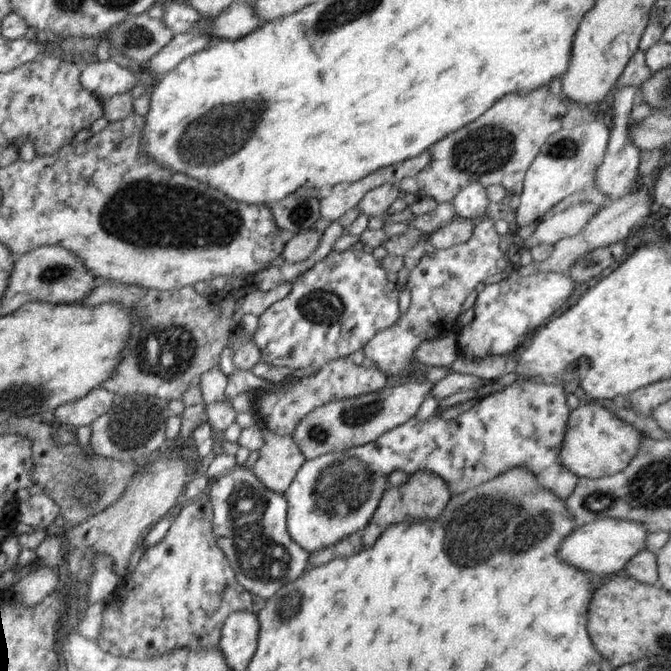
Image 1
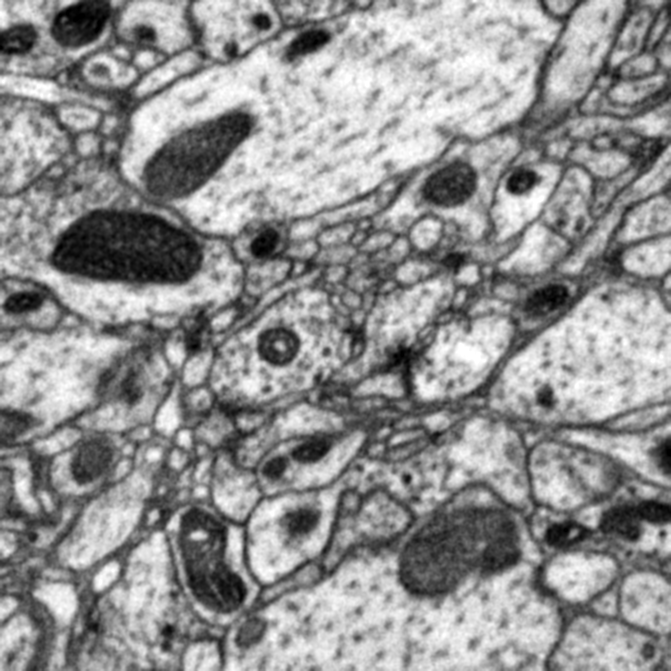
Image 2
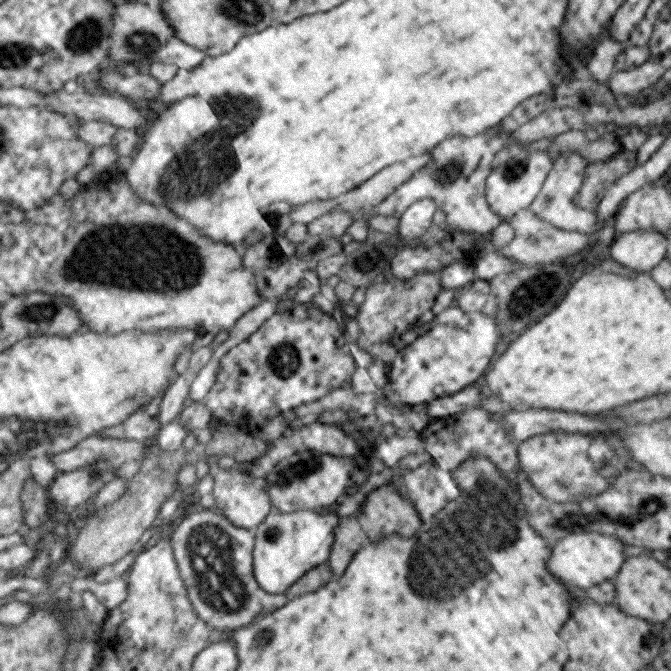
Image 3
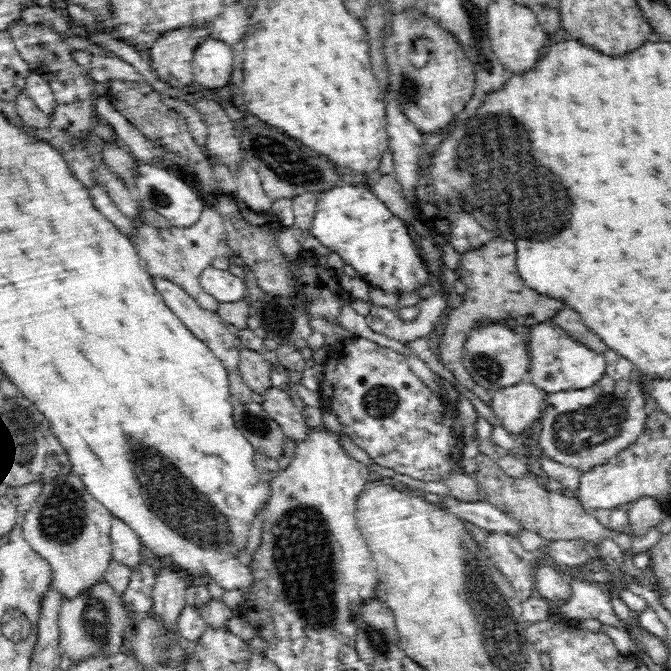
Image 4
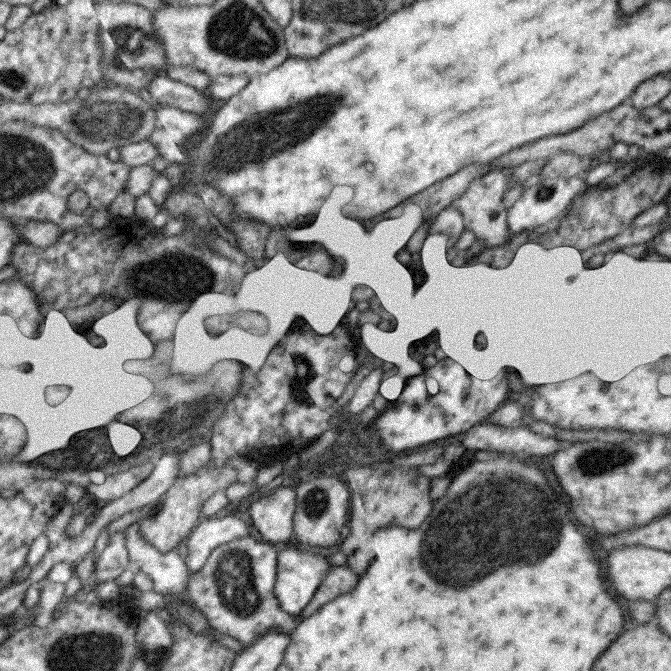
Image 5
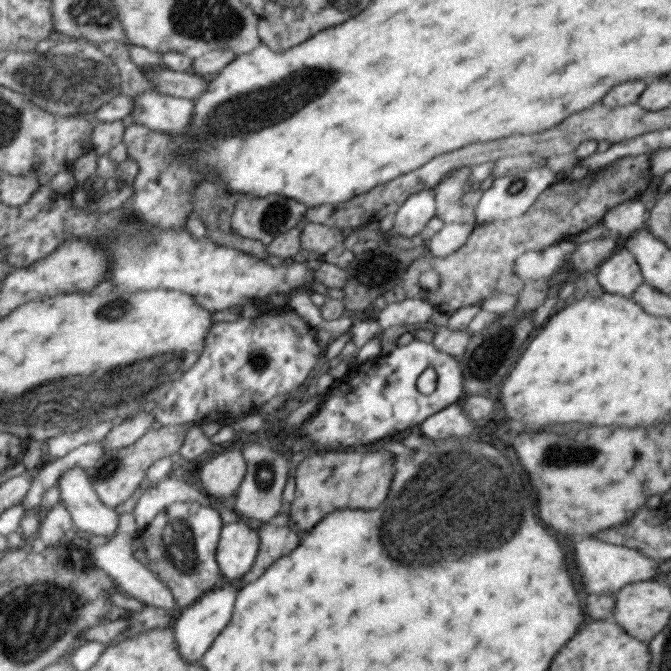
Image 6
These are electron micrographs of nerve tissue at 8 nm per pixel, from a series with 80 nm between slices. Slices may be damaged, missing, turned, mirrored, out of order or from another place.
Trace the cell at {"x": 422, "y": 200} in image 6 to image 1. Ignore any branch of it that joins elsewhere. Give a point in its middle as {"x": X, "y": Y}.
{"x": 471, "y": 204}

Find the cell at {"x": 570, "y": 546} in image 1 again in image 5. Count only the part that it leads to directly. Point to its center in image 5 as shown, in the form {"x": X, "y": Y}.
{"x": 637, "y": 572}

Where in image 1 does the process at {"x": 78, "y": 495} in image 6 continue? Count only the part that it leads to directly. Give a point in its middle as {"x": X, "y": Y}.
{"x": 184, "y": 589}

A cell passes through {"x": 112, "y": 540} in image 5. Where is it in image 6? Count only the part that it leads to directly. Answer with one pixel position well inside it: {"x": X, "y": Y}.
{"x": 24, "y": 616}

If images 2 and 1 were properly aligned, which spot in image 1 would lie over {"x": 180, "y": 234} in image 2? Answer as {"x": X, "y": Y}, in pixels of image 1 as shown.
{"x": 221, "y": 200}

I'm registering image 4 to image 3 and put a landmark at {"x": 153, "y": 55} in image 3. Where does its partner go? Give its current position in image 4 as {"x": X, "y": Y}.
{"x": 106, "y": 596}

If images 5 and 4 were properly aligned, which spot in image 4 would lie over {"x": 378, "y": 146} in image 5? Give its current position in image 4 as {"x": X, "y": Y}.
{"x": 147, "y": 368}

